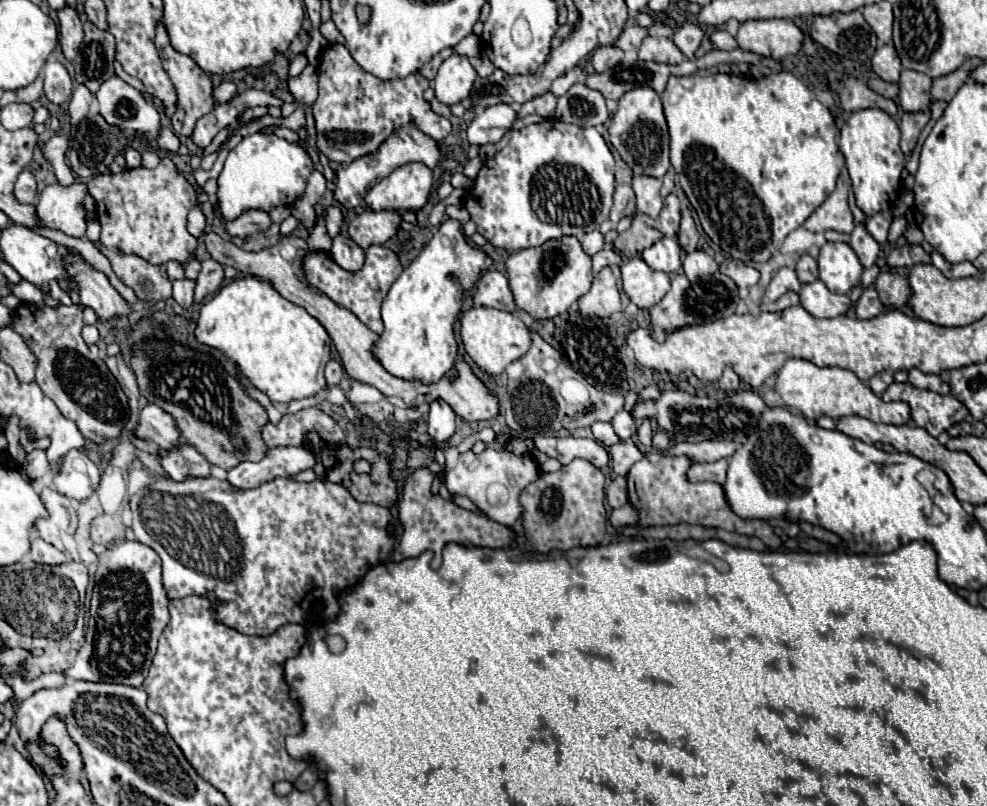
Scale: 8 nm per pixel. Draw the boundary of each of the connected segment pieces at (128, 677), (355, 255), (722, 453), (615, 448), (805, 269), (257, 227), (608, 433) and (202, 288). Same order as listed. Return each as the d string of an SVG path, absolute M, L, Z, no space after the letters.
M116 539L108 545L104 553L98 555L100 567L96 569L96 583L92 593L92 607L90 607L90 623L86 629L84 645L80 647L76 663L66 671L66 677L82 679L82 681L104 681L104 683L122 683L130 687L140 687L148 675L156 643L164 627L168 625L168 597L162 587L162 569L160 559L156 551L150 551L150 547L128 541L128 539Z
M338 233L332 245L332 259L346 271L358 271L364 265L364 249L358 247L350 237Z
M722 439L722 441L702 441L702 443L678 443L666 453L688 455L694 463L702 463L702 461L718 461L724 457L732 457L734 451L736 451L736 443Z
M618 441L610 447L606 447L612 459L612 471L616 475L626 475L630 471L630 467L642 459L642 451L632 443L632 441Z
M802 255L796 265L796 273L798 273L798 279L802 285L812 283L818 279L818 265L810 255Z
M214 205L214 213L232 237L234 235L240 235L240 237L258 235L272 223L268 213L264 213L264 211L244 211L238 219L232 219L232 221L226 221L226 219L222 219L222 215L218 215L218 205Z
M596 421L596 423L592 423L592 433L594 433L594 437L596 437L596 439L606 441L606 443L616 439L616 433L614 433L612 425L610 425L610 423L606 423L606 421Z
M206 259L202 261L202 271L196 279L196 291L194 291L194 301L200 303L202 299L210 297L212 293L216 293L220 289L224 281L224 267L214 261L214 259Z

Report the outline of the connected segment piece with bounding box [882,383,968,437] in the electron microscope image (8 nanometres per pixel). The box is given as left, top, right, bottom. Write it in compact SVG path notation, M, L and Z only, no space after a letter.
M892 383L882 395L884 401L906 401L912 409L912 421L926 429L932 437L948 431L954 423L962 421L968 411L954 395L938 395L934 391L922 391L910 383Z

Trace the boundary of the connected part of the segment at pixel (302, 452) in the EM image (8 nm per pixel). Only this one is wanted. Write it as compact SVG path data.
M270 447L262 461L242 461L228 469L228 483L236 489L254 489L276 477L314 469L314 455L304 447Z

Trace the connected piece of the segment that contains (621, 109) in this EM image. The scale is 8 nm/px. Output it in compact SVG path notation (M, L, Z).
M638 87L622 95L618 101L618 111L612 115L612 123L608 127L610 143L616 147L620 157L630 165L636 175L664 177L670 169L668 159L668 127L662 111L660 95L650 87Z

